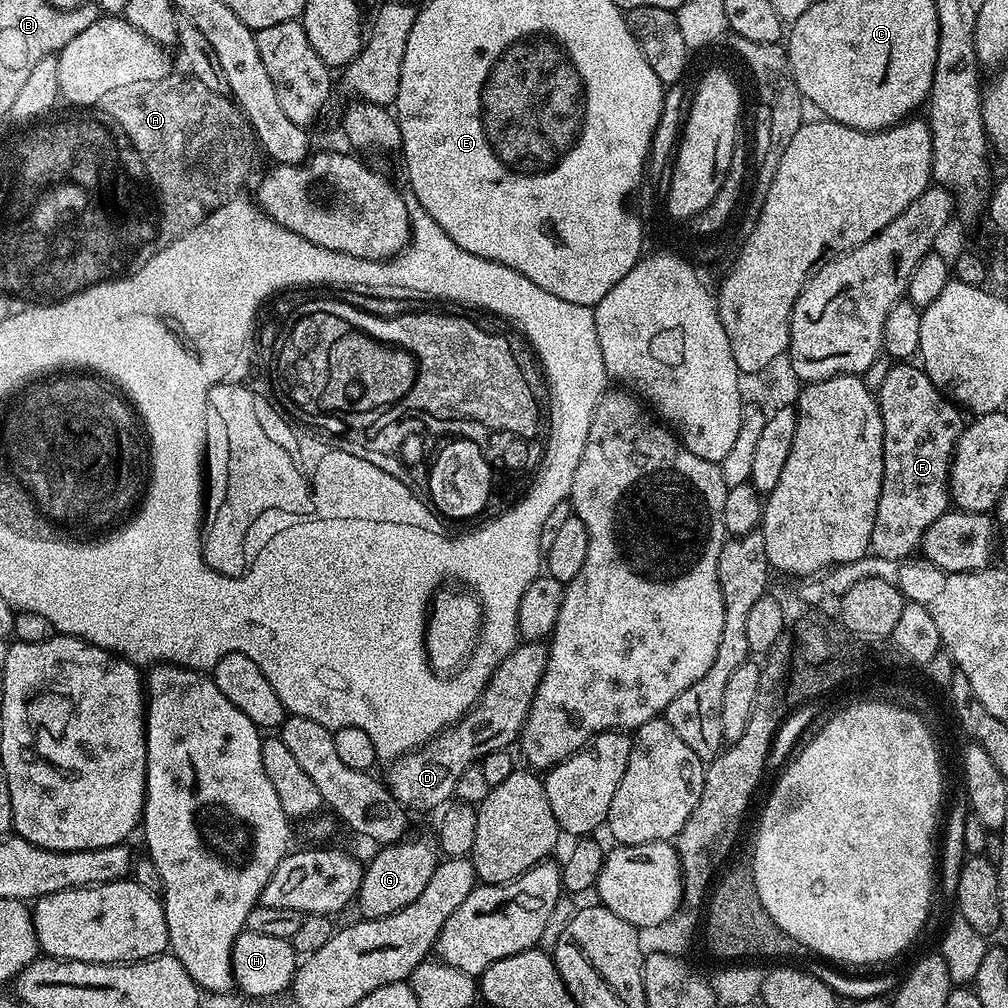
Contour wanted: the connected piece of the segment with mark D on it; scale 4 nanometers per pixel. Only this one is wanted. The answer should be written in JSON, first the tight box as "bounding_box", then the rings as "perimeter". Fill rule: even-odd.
{"bounding_box":[386,642,548,813],"perimeter":[[[524,642],[508,654],[494,670],[480,699],[459,722],[387,765],[386,783],[392,797],[413,813],[447,805],[453,799],[458,777],[470,765],[483,760],[486,754],[503,752],[517,743],[547,661],[548,645],[544,642]]]}

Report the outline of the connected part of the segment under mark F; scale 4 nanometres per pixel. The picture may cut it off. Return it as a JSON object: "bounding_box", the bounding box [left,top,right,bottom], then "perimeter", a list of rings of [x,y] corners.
{"bounding_box":[870,362,966,562],"perimeter":[[[896,362],[889,367],[886,378],[878,385],[878,403],[884,431],[884,465],[870,552],[873,557],[899,562],[909,559],[915,553],[912,551],[921,547],[928,527],[949,511],[952,457],[956,455],[956,439],[964,432],[966,420],[960,417],[961,409],[936,388],[923,368],[912,362]]]}

